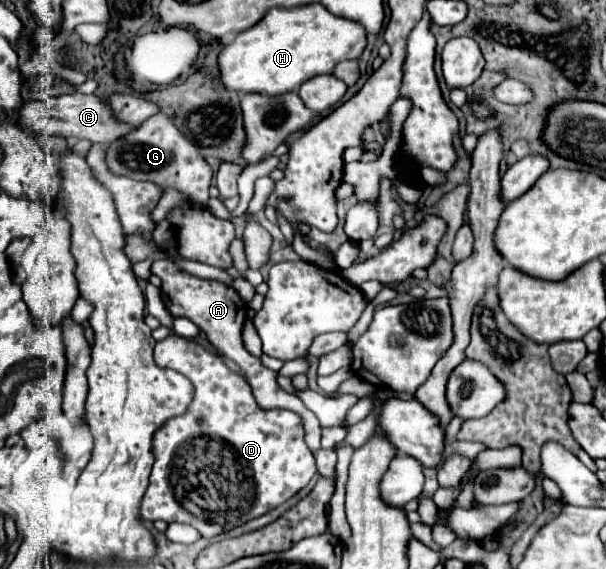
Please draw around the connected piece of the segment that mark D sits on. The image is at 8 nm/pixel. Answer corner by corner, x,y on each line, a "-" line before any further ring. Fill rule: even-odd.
170,335
164,341
156,343
154,361
160,367
168,367
186,375
192,381
196,395
186,415
170,419
162,429
154,433
152,443
156,463
152,467
150,485
146,489
146,495
142,497
140,507
140,515
144,521
162,519
166,523
172,521
188,523
196,527
202,537
210,539
272,511
274,507
296,495
304,485
308,485
308,481
316,473
316,463
312,451
304,441
304,425
298,413
288,409
262,411
256,405
250,385
242,377
232,373
226,367
224,359
220,359
218,355
214,355
196,341

